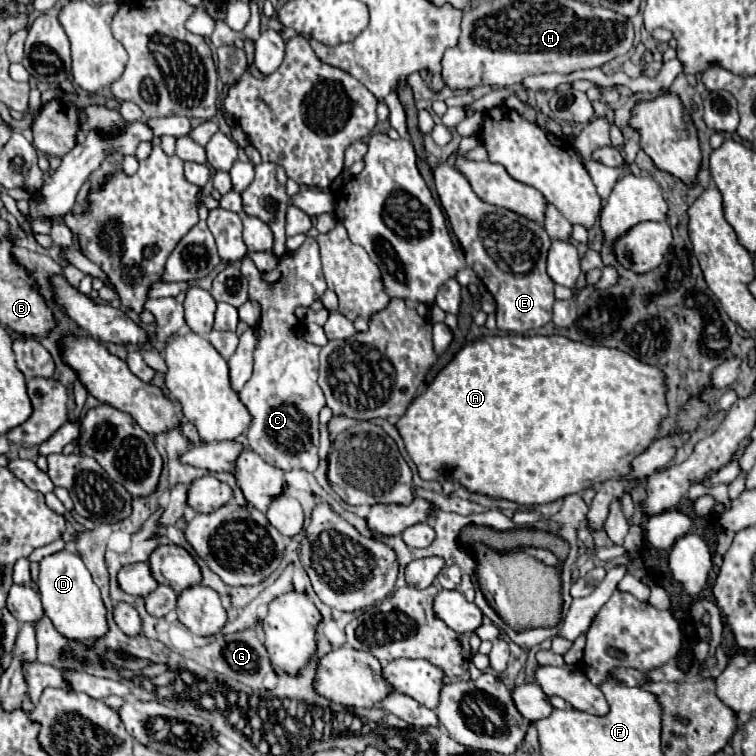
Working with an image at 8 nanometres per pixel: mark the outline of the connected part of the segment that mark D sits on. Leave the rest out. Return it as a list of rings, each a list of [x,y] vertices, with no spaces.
[[[59,550],[51,556],[45,556],[39,562],[39,594],[43,600],[45,614],[51,618],[53,626],[67,638],[93,644],[99,636],[107,632],[107,620],[105,620],[105,606],[99,594],[99,588],[95,586],[91,572],[83,564],[81,556],[77,552]]]

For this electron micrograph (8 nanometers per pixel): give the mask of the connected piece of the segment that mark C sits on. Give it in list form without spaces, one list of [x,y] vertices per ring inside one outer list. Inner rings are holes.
[[[307,236],[295,252],[287,252],[279,258],[275,270],[261,272],[251,258],[243,258],[241,272],[249,280],[249,300],[261,304],[253,376],[239,392],[241,402],[251,414],[251,424],[247,428],[249,446],[267,464],[281,470],[301,468],[315,472],[319,466],[319,412],[325,406],[325,396],[317,384],[321,348],[305,340],[305,328],[295,310],[311,306],[327,290],[319,246]]]

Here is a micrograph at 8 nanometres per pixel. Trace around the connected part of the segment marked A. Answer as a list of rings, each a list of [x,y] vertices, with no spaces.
[[[505,334],[505,336],[483,336],[475,342],[465,344],[455,358],[435,376],[435,380],[427,386],[423,394],[419,394],[405,414],[397,420],[395,428],[399,430],[405,450],[409,458],[415,462],[419,476],[423,480],[457,480],[463,488],[469,492],[485,494],[491,498],[505,498],[511,502],[517,502],[521,506],[537,506],[537,504],[549,504],[555,500],[561,500],[569,494],[577,494],[585,488],[591,488],[595,484],[601,484],[611,478],[619,478],[629,472],[629,464],[635,456],[639,456],[647,446],[655,440],[661,420],[667,416],[667,404],[665,404],[665,384],[663,374],[649,366],[639,362],[627,352],[621,352],[617,348],[605,348],[605,346],[585,346],[581,342],[573,342],[565,336],[521,336],[521,334]]]

